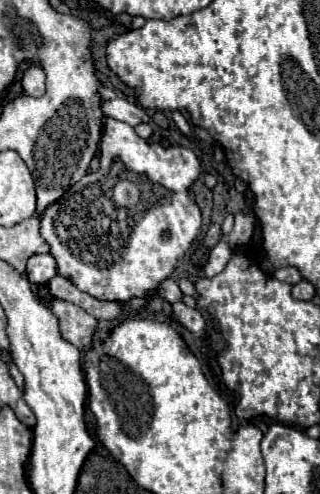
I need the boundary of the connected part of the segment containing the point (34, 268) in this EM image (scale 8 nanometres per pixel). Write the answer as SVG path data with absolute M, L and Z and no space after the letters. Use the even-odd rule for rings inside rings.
M33 255L27 261L27 277L33 285L45 285L51 277L57 275L57 263L53 255Z

